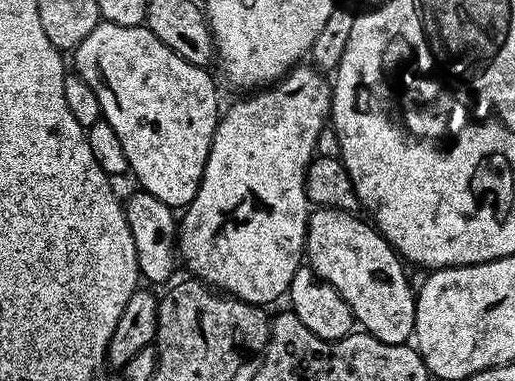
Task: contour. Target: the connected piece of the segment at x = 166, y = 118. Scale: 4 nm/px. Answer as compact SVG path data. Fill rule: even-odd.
M104 20L98 22L91 36L87 36L87 40L83 40L83 44L72 51L71 62L72 58L77 65L74 66L75 72L87 80L95 96L99 96L102 119L109 122L119 135L123 152L127 152L132 177L137 177L136 185L163 200L163 204L174 208L188 206L197 194L219 121L217 86L208 74L210 71L171 52L171 48L167 48L167 44L163 44L163 40L159 40L159 36L155 36L155 32L151 32L144 24L124 26Z

